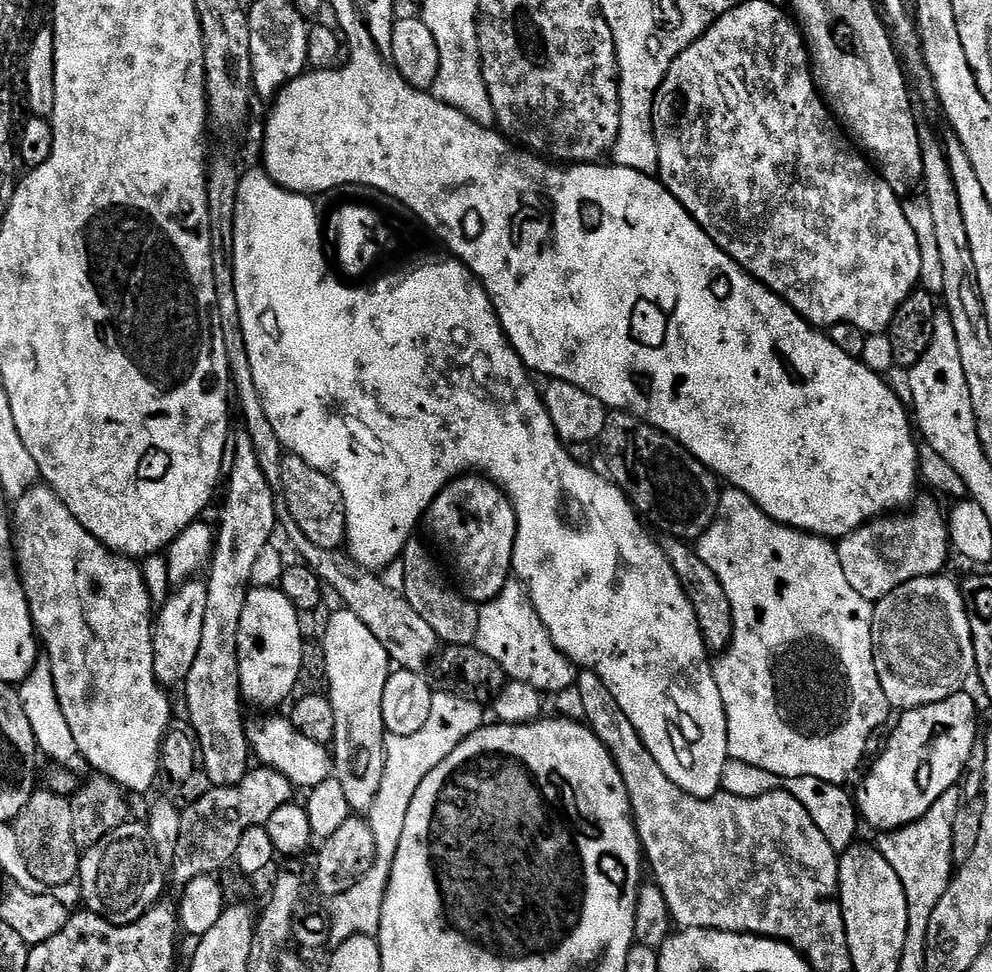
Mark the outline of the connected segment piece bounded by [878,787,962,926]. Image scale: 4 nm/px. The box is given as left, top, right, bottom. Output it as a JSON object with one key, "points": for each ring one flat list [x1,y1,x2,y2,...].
{"points":[[959,787,946,790,922,818,918,818,905,828,897,828,885,832,879,837,878,847,880,853,894,866,894,874,898,874,898,882,902,882,902,890,906,890,906,902,908,903,909,917,920,916,920,924,926,926,930,920,930,914,934,914,934,906,946,894,948,884,954,875,952,863,952,826,956,823,956,815,962,803]]}

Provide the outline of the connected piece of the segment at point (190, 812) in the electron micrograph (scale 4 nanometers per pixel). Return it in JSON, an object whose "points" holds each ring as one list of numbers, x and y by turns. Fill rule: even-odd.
{"points":[[263,766,253,767,247,774,242,778,242,782,238,782,237,784,231,784,230,786,226,786,225,788,217,788,213,786,212,789,209,790,207,796,203,796,202,798,198,798,198,802,194,802,193,804,187,805,181,811,180,814,180,833,178,834,178,843,179,843,179,853,181,861,188,862,188,860,192,860,192,864,196,867,195,871,200,874,212,874,217,870,215,868,224,868,227,864,231,865,236,858,236,851,238,850,238,842,242,842,242,836,249,832,251,828,257,826,264,826,269,823,279,813,280,809,285,807,289,803,288,800,292,796,292,792,294,793,294,786,286,779,282,774,278,774,273,770,273,768,265,768]]}

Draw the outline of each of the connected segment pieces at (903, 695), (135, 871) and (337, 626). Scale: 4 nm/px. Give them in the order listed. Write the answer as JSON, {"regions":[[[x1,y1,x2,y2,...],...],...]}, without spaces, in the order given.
{"regions":[[[947,575,927,576,926,578,914,578,898,590,886,594,881,600,875,601,872,609,872,661,878,674,878,682,882,688,882,694,886,694,886,702,890,706,904,704,903,706,919,706,922,704,933,704,942,702,942,698,950,698,955,692,961,691,968,679,973,679,976,670,976,655,974,654,974,644,972,642,972,631,968,621,968,610,964,602,963,591,952,580,947,580]],[[125,822,119,834,92,845,83,853,78,873,78,885,84,895,83,907,105,918,139,920,164,892,166,864,160,858,156,843,150,838,147,827,131,828]],[[339,610,328,620,328,629,324,632,324,668,328,671,328,689,326,695,334,706,334,722,336,735,334,745,334,768,338,779,342,782,342,790,346,794,349,809,356,814,369,811,382,786,382,774,386,766,385,730,382,718,382,694,386,692,386,682,390,675,390,657,386,646,370,634,370,629,358,614,347,610]]]}

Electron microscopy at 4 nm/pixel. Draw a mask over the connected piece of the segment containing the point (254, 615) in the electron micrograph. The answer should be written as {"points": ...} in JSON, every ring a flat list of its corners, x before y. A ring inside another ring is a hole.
{"points":[[256,586,242,606,238,626,240,690,245,701,280,704,296,688,304,668,304,636,300,633,301,613,276,586]]}

